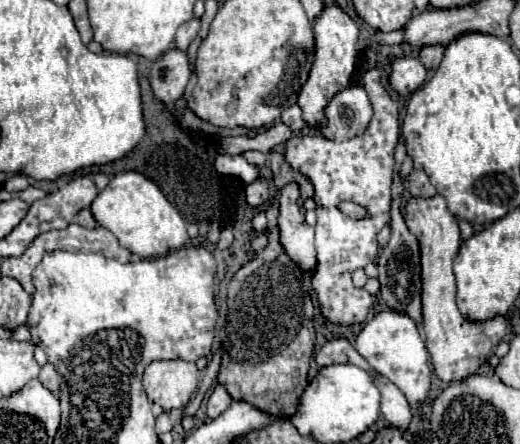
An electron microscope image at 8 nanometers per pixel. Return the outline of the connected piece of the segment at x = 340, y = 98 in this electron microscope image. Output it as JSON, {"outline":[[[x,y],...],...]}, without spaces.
{"outline":[[[350,86],[338,92],[324,108],[328,124],[316,124],[316,130],[328,140],[348,140],[364,132],[372,118],[372,106],[362,86]]]}

